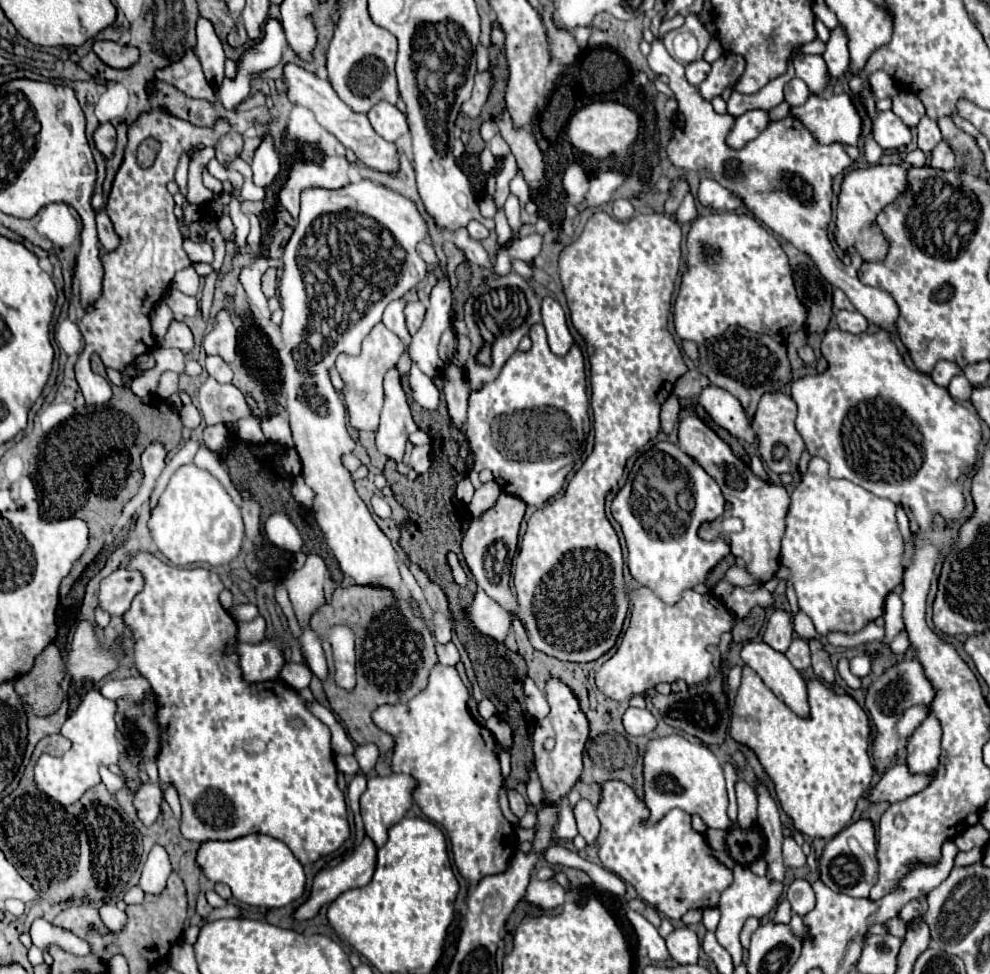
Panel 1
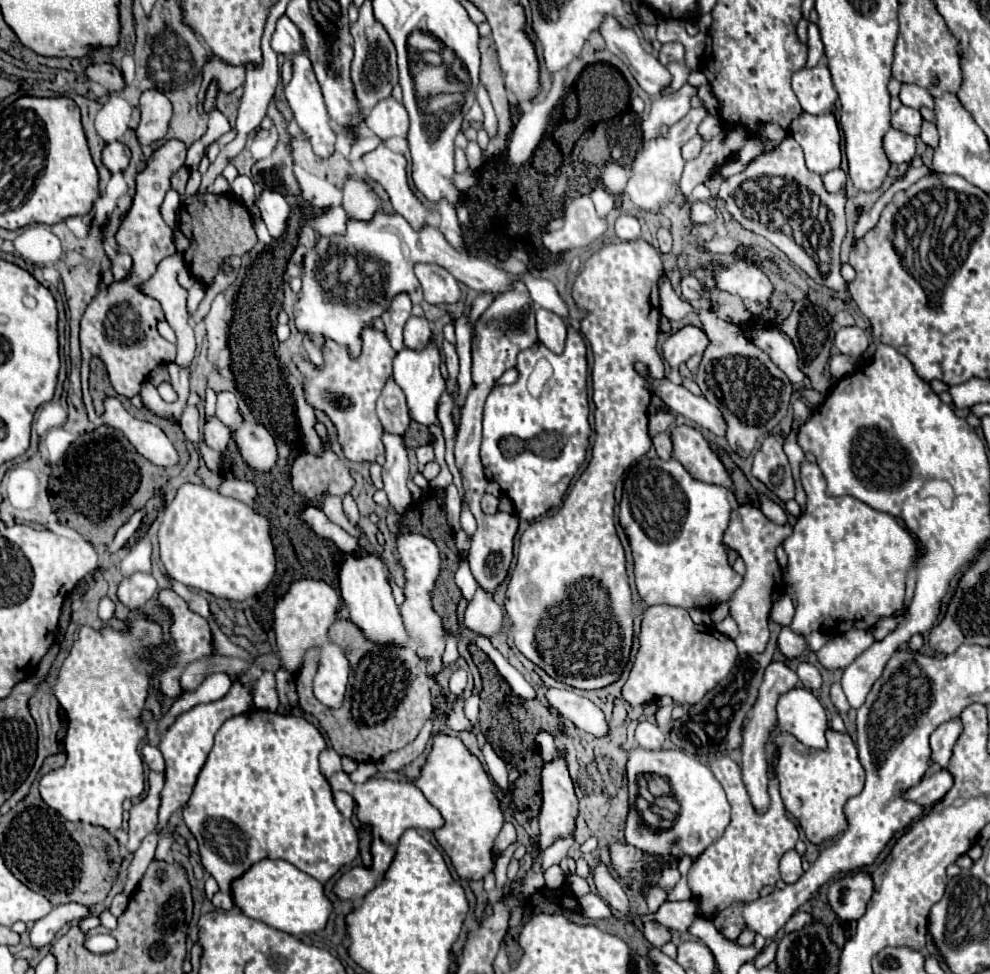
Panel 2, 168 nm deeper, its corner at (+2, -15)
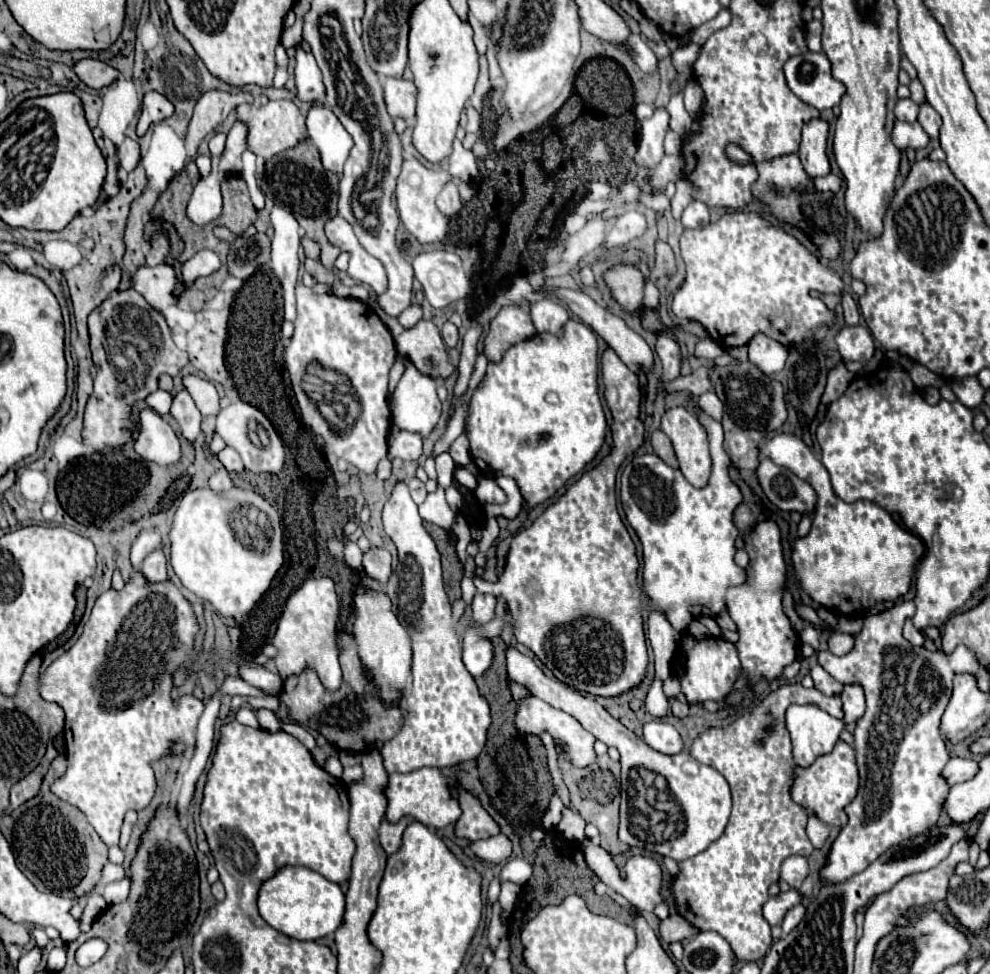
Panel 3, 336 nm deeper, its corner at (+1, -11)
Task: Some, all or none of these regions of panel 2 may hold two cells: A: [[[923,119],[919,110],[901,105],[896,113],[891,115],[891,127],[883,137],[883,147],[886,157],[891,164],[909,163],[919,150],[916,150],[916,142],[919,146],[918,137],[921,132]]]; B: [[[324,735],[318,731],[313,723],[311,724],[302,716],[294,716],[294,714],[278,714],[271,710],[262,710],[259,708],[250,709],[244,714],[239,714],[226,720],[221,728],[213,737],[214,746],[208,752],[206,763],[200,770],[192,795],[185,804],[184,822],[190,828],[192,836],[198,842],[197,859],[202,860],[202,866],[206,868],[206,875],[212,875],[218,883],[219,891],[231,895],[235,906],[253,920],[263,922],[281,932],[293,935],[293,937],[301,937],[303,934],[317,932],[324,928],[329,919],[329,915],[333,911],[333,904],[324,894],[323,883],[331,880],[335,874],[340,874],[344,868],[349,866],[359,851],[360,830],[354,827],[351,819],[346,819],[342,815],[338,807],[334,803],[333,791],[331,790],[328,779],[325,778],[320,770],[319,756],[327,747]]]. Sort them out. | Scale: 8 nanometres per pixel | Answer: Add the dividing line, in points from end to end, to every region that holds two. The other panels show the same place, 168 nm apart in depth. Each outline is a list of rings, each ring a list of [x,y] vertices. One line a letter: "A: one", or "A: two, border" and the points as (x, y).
A: two, border (890, 127), (904, 132), (917, 138)
B: two, border (322, 883), (285, 859), (266, 857), (252, 863), (229, 885), (231, 894)

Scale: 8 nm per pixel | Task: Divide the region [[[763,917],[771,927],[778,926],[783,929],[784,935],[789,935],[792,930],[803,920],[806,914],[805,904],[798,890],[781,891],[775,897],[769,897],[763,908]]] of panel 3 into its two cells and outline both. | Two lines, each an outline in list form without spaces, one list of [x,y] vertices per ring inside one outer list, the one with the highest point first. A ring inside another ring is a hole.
[[[798,890],[781,891],[779,895],[767,899],[762,908],[763,917],[771,927],[778,926],[783,923],[787,911],[800,903],[802,903],[802,896]]]
[[[804,903],[796,904],[791,910],[787,911],[783,923],[780,927],[783,929],[784,935],[789,935],[792,930],[803,920],[806,914],[806,907]]]

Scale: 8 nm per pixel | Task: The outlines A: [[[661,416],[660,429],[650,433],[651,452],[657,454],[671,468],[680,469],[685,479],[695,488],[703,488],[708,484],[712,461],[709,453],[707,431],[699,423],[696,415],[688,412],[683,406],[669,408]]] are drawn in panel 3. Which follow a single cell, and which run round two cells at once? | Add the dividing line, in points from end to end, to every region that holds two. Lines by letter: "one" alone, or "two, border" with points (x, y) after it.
A: two, border (659, 429), (668, 437), (679, 468)

